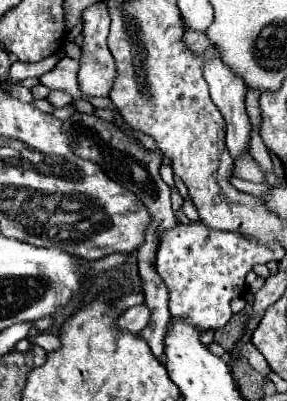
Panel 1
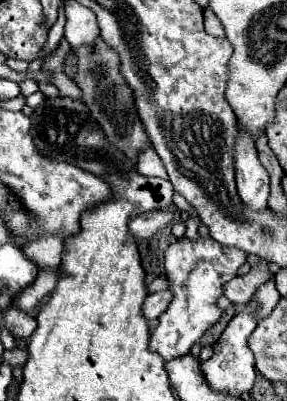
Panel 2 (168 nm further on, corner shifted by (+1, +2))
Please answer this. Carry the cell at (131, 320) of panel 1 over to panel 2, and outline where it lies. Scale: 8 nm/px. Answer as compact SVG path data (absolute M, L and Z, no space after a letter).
M168 290L164 292L156 292L156 294L150 294L146 300L144 300L144 306L142 306L142 314L148 322L156 320L166 308L168 308L168 302L170 302L172 294Z

